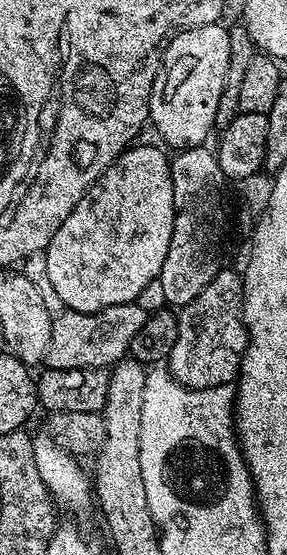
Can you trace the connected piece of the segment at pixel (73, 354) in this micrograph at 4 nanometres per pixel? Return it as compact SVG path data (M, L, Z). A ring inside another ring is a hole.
M137 303L109 306L100 312L63 310L52 319L45 364L48 368L110 369L130 353L130 343L146 324L148 312Z

